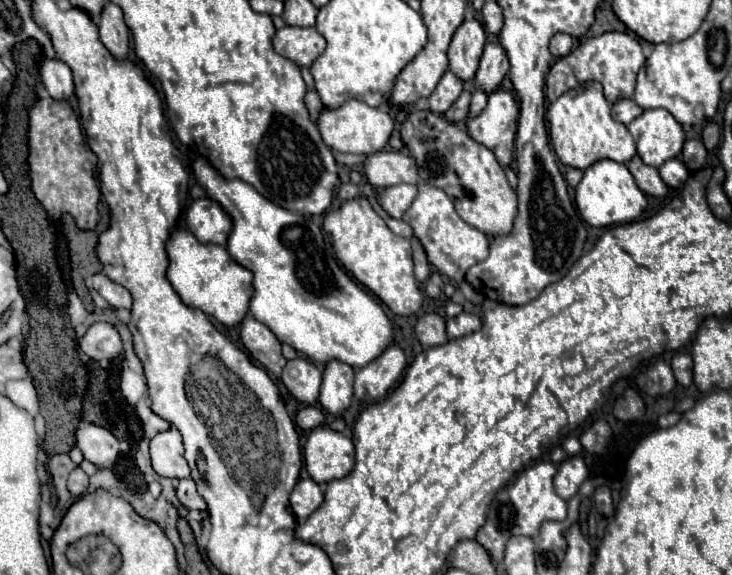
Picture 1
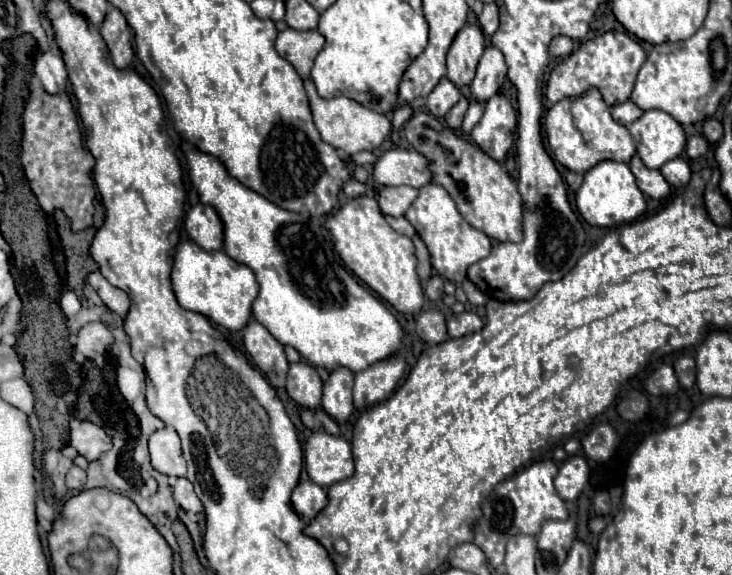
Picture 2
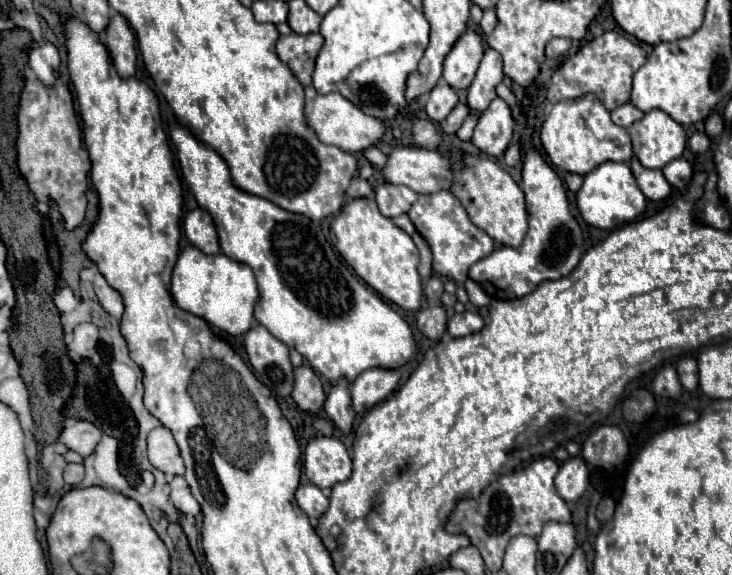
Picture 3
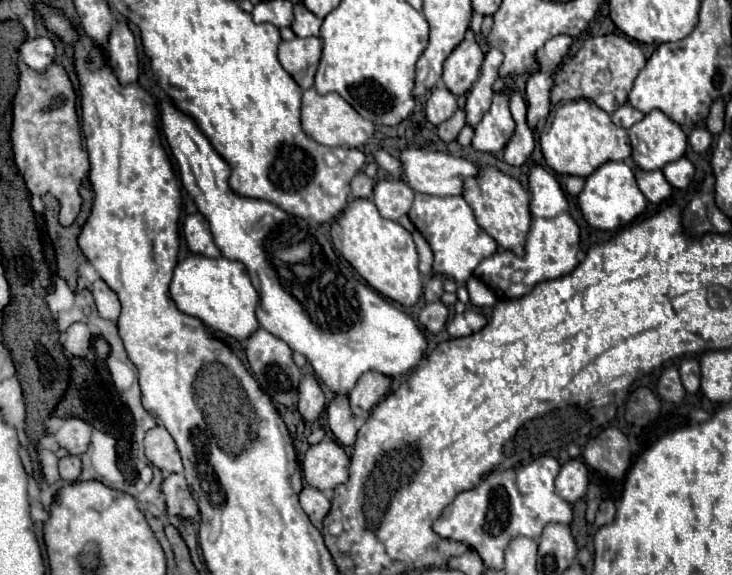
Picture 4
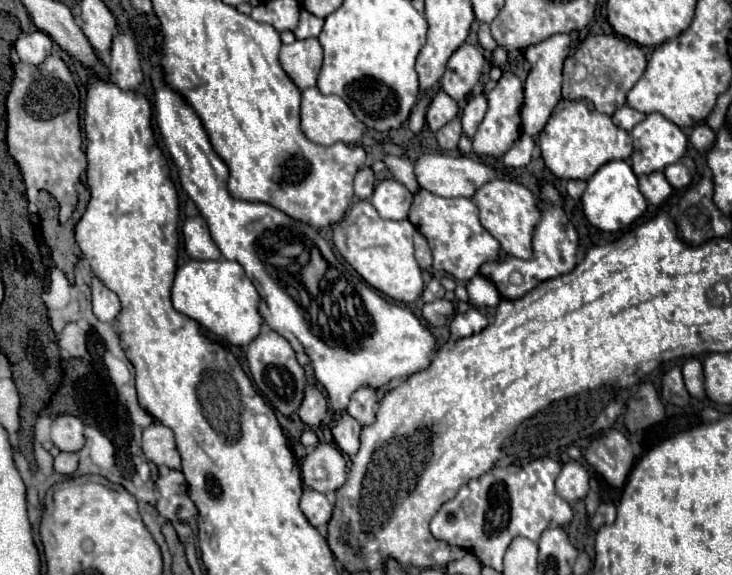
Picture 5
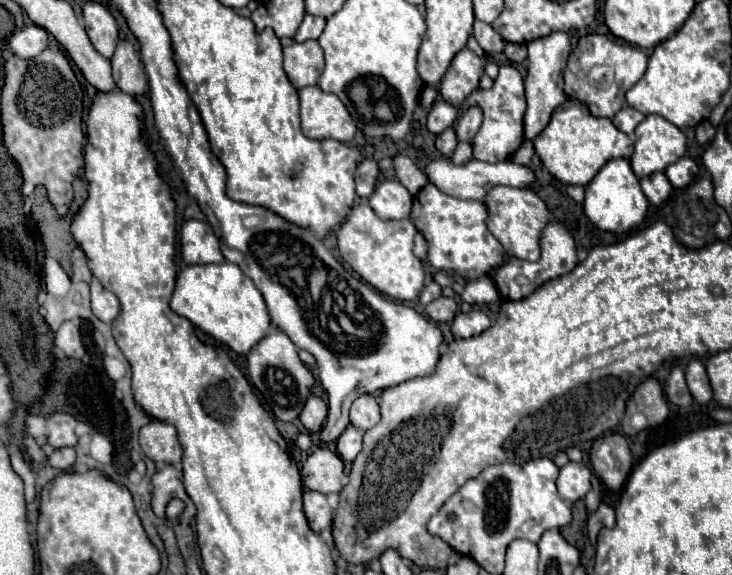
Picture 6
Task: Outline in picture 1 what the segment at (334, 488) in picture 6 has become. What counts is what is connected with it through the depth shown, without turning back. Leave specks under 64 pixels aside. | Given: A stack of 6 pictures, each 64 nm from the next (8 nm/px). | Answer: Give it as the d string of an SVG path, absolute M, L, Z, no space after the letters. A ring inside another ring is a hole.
M326 424L318 426L312 430L304 446L304 462L314 482L344 478L354 468L352 438L332 430Z

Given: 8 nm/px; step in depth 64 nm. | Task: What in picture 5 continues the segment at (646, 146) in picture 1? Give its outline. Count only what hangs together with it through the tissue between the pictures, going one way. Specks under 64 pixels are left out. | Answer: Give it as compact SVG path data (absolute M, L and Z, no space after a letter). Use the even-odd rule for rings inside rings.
M658 112L648 114L636 124L630 136L634 146L632 170L636 176L664 170L668 164L680 160L688 146L684 132Z

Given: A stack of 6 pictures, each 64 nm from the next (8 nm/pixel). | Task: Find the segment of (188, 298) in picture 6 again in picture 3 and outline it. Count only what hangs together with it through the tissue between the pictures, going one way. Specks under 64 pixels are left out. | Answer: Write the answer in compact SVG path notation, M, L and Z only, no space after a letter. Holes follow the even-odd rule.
M186 246L174 266L172 296L182 310L204 318L208 324L232 336L238 336L248 332L254 322L252 308L258 296L258 286L252 268L248 268L246 264L230 260L226 254L208 256L196 246Z

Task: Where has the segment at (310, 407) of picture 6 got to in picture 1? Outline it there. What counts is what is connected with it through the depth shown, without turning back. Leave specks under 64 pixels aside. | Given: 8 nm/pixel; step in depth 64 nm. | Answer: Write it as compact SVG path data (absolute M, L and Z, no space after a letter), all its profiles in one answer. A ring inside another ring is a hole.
M306 358L288 360L280 378L296 400L304 404L314 404L318 400L322 372L316 368L314 362L308 362Z

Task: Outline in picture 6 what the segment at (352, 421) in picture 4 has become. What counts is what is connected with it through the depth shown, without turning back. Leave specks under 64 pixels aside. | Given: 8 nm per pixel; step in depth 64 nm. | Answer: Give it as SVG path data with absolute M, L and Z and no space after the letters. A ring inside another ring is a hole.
M348 424L348 428L338 436L336 446L338 446L340 458L344 462L352 462L362 450L362 430L356 428L354 424Z

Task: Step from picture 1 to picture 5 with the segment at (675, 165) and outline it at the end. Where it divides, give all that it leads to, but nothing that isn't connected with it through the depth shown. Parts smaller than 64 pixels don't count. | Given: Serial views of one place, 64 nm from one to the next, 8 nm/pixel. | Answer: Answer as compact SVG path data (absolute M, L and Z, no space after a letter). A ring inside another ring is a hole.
M684 156L680 158L676 164L670 164L668 168L664 168L664 176L668 178L668 182L674 186L674 188L686 188L690 182L692 182L692 176L696 172L696 166L694 166L694 160Z

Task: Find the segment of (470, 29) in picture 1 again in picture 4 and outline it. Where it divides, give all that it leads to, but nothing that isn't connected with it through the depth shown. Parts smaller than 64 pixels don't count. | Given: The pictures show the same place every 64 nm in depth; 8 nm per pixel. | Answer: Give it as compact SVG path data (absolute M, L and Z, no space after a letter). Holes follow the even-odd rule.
M464 38L446 58L442 82L452 94L456 96L466 94L476 82L482 60L484 60L484 52L480 44L472 38Z

